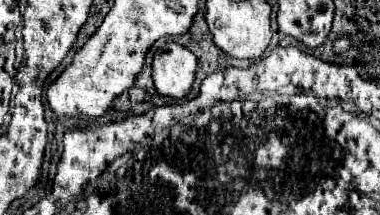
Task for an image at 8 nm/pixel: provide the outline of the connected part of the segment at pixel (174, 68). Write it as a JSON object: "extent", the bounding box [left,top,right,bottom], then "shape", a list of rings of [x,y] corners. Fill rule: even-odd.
{"extent":[153,42,195,98],"shape":[[[177,42],[161,46],[153,56],[153,82],[161,96],[183,98],[191,90],[195,70],[195,54]]]}

